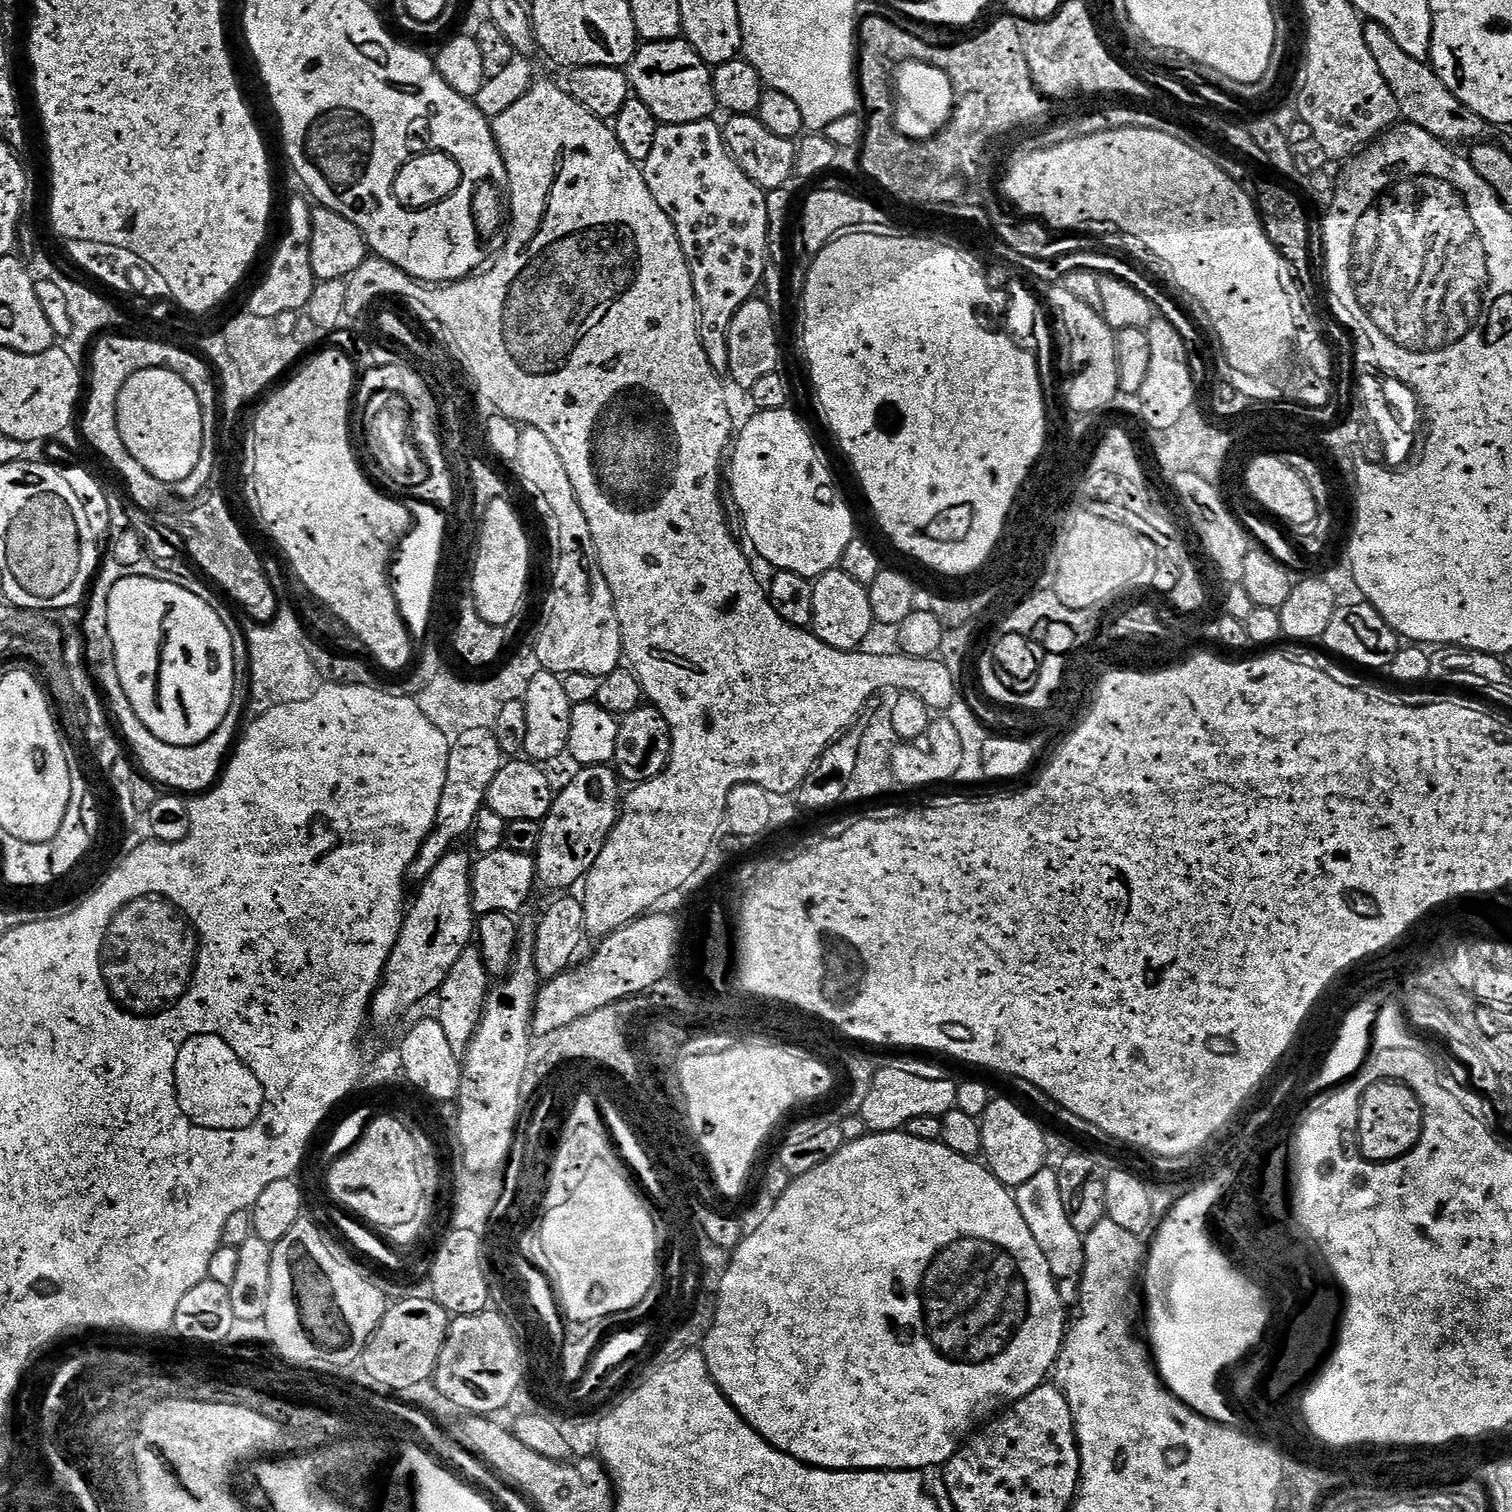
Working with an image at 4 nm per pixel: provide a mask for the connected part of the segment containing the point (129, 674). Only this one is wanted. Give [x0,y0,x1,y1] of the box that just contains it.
[108,576,238,746]

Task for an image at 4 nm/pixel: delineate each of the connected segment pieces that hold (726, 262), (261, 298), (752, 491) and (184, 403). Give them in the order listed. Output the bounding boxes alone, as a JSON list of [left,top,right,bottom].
[[642,118,770,374],[247,199,318,322],[726,407,857,578],[116,367,206,486]]

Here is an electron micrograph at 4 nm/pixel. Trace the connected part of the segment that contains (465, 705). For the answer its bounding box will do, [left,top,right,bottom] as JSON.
[415,647,541,738]

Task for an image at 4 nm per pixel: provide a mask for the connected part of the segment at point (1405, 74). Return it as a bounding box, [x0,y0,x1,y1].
[1364,23,1497,146]

